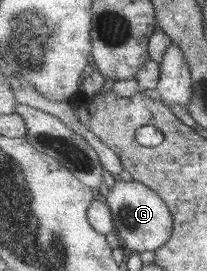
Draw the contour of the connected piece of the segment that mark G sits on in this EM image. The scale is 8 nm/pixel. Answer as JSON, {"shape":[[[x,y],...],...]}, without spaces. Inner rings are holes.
{"shape":[[[116,181],[106,197],[113,213],[116,235],[121,244],[142,255],[155,253],[173,234],[171,209],[146,184],[131,181]]]}

